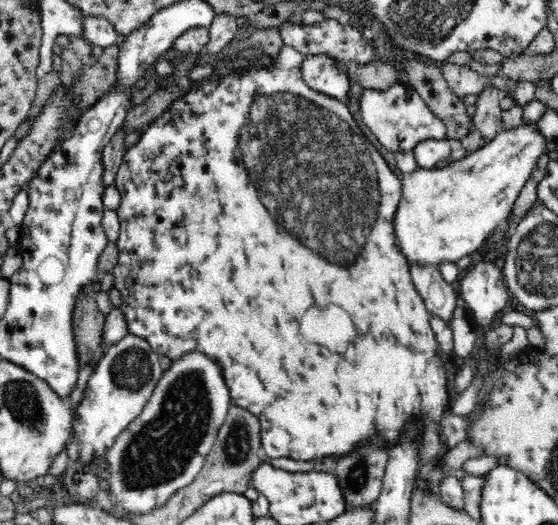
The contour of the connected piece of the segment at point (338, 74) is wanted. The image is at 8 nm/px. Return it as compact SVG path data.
M309 55L303 61L303 79L315 91L323 91L339 101L347 103L351 77L329 55Z

